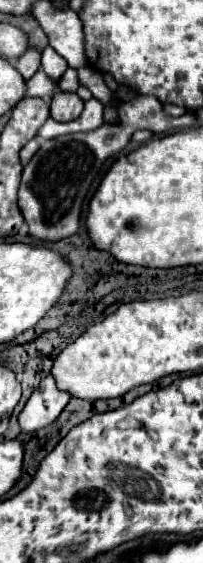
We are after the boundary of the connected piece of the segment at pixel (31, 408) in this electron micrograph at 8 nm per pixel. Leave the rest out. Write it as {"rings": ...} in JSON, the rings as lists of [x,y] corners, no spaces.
{"rings":[[[46,377],[44,381],[40,381],[40,385],[30,395],[28,403],[18,415],[18,425],[22,433],[32,433],[36,429],[50,425],[60,415],[60,409],[64,409],[68,401],[70,401],[68,393],[62,393],[54,385],[52,377]]]}

